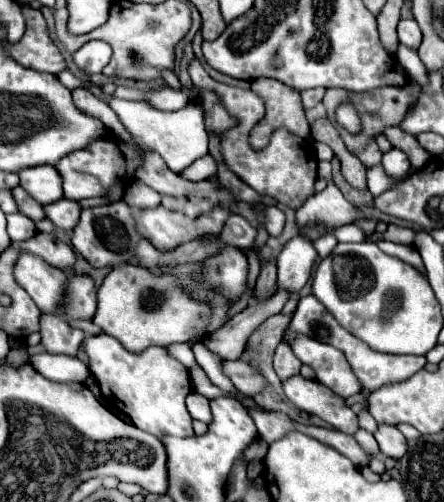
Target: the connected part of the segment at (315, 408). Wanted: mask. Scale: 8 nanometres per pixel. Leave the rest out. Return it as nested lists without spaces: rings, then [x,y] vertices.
[[[291,376],[283,380],[285,396],[303,412],[315,414],[323,418],[333,428],[353,434],[357,424],[357,414],[345,404],[341,396],[335,396],[335,392],[329,392],[327,386],[319,384],[317,380],[307,380],[303,376]]]

